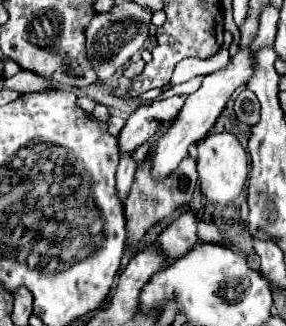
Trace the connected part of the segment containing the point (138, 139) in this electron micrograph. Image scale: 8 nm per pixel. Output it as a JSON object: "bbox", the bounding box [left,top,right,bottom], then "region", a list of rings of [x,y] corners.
{"bbox":[117,94,187,152],"region":[[[181,94],[181,96],[171,96],[167,100],[159,100],[159,102],[139,106],[127,118],[127,124],[117,138],[119,150],[121,152],[133,152],[141,142],[157,136],[159,124],[163,124],[167,120],[171,122],[179,114],[179,108],[183,106],[185,98],[187,98],[187,94]]]}

